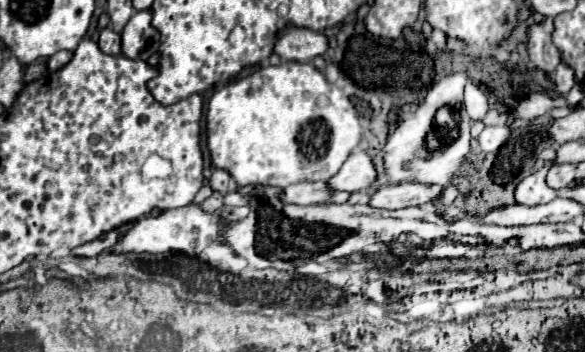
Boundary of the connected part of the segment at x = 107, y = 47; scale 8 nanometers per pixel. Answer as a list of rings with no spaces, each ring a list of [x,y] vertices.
[[[106,27],[102,33],[100,33],[100,39],[98,39],[98,45],[104,53],[108,55],[120,55],[120,35],[116,31],[112,31],[110,27]]]

